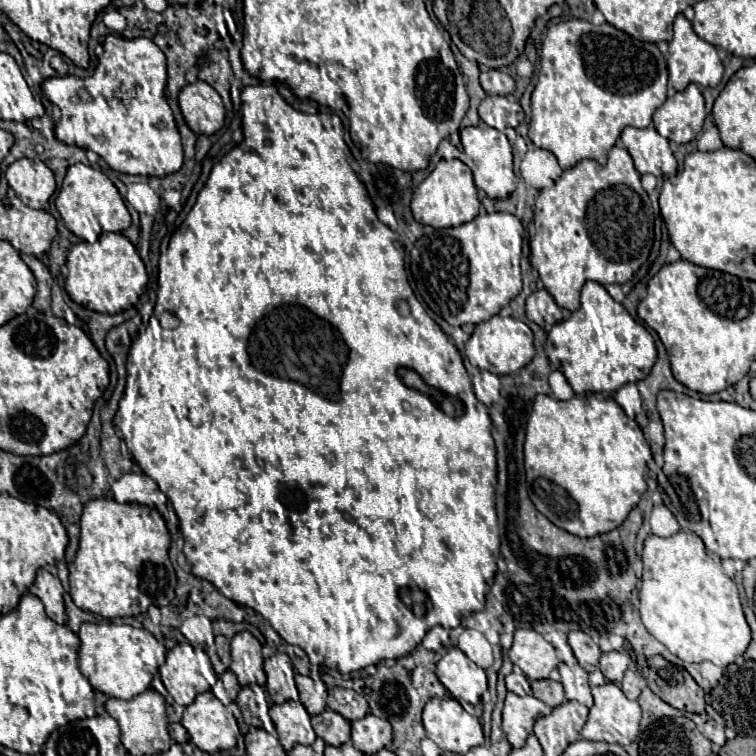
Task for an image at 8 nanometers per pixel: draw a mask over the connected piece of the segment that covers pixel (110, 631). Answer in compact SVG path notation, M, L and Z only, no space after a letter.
M120 622L83 623L78 638L82 642L78 658L80 672L88 678L94 690L120 700L132 700L146 692L166 659L166 648L148 630Z

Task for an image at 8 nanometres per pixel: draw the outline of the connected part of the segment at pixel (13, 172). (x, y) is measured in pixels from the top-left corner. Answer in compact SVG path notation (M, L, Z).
M20 158L6 170L6 180L16 196L30 208L44 208L56 190L52 170L40 158Z

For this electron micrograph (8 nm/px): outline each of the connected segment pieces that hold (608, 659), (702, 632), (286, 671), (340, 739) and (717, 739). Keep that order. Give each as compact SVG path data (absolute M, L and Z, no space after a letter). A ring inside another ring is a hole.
M608 652L600 658L600 672L606 676L606 680L620 684L624 678L624 672L630 666L630 656L626 652Z
M676 532L670 538L648 536L642 552L644 574L640 588L640 616L646 630L684 662L712 662L728 666L752 642L738 588L716 564L694 532Z
M276 654L264 662L264 670L268 676L266 690L272 702L280 704L286 700L300 701L294 679L294 667L286 654Z
M326 708L322 714L312 716L312 728L316 730L318 738L330 746L342 746L350 740L350 722L330 708Z
M706 726L706 738L710 740L710 742L714 742L714 744L718 744L718 746L724 746L724 742L726 742L726 736L724 736L724 726Z

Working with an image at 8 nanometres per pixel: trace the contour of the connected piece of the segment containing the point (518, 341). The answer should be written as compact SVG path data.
M494 316L486 322L480 322L465 345L465 355L469 362L482 370L488 370L493 374L512 374L520 368L524 368L534 358L534 334L532 330L508 316Z

